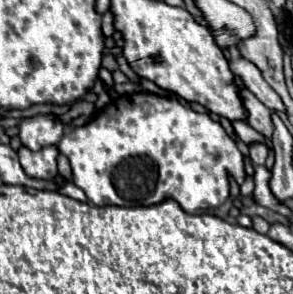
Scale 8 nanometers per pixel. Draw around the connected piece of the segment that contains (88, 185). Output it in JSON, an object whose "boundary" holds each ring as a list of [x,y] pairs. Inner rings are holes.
{"boundary":[[[133,93],[133,95],[121,95],[119,99],[111,101],[105,111],[101,111],[95,119],[91,119],[89,123],[81,125],[81,127],[73,127],[69,133],[63,135],[61,143],[59,143],[59,151],[69,159],[71,169],[73,169],[73,183],[77,187],[81,187],[87,195],[87,199],[93,205],[121,205],[121,207],[137,207],[137,205],[155,205],[161,203],[165,199],[175,199],[183,211],[187,213],[195,213],[195,211],[203,211],[203,209],[213,209],[219,207],[221,203],[227,201],[229,197],[229,175],[235,175],[235,181],[241,185],[245,179],[245,163],[243,163],[243,155],[239,153],[235,141],[225,133],[225,129],[213,121],[209,117],[209,113],[197,113],[185,105],[181,105],[175,99],[167,99],[167,97],[159,97],[153,93]]]}

